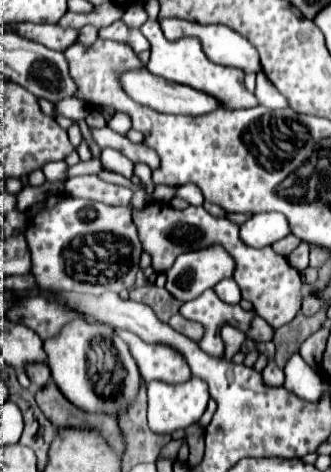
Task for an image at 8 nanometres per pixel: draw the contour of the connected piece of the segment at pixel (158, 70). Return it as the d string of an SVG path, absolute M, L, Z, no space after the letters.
M146 21L140 27L142 35L148 39L150 43L150 61L146 65L146 69L158 77L164 77L166 81L176 81L182 85L188 85L192 89L210 93L212 97L220 97L222 105L226 109L248 109L248 107L256 107L258 101L256 97L244 87L244 73L242 69L236 67L224 67L224 65L216 65L212 61L208 61L206 53L202 51L200 39L196 37L182 37L178 41L168 41L158 25L158 21Z

